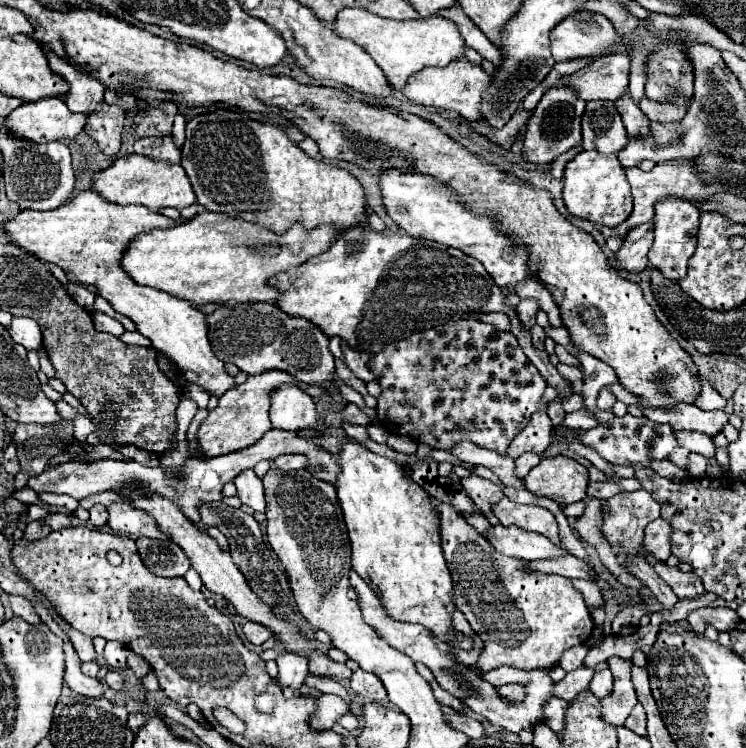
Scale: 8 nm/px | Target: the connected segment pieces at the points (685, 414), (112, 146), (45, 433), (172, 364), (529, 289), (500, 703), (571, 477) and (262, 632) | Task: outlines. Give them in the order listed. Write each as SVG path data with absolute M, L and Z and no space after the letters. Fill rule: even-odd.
M680 404L676 410L660 410L640 406L644 416L658 424L668 424L674 430L692 430L714 438L728 422L728 416L722 410L704 412L692 404Z
M102 104L100 112L96 116L90 116L90 120L86 122L84 132L98 142L100 150L106 156L114 156L120 150L122 128L124 128L122 108L112 104Z
M60 422L58 426L18 424L12 434L12 444L16 444L22 472L16 474L14 478L14 490L22 490L30 474L44 472L48 460L64 452L70 440L72 440L72 422Z
M86 190L70 198L60 208L48 212L22 210L20 216L14 216L4 224L4 230L8 242L20 246L24 252L36 256L38 260L60 266L70 282L86 286L90 292L108 300L116 312L130 318L136 324L138 332L152 342L160 370L184 394L188 392L188 384L196 384L204 392L220 398L226 390L236 386L236 382L230 374L226 374L224 362L218 360L210 348L208 328L204 324L206 316L186 300L168 296L166 292L148 286L138 286L120 268L124 248L136 234L154 228L172 228L180 222L186 220L170 220L138 204L112 204L106 202L100 194Z
M530 278L528 282L520 282L520 286L512 288L510 292L518 294L520 298L534 298L538 304L540 304L540 310L544 310L548 314L548 320L552 326L562 326L562 320L560 320L560 310L552 298L552 294L534 278Z
M350 570L350 584L352 588L358 592L358 604L360 604L360 610L362 610L362 616L366 620L368 626L372 626L378 636L390 644L392 648L404 652L410 660L414 662L422 662L426 664L434 678L438 680L438 684L450 692L452 696L456 696L458 700L462 700L468 708L472 708L476 714L482 714L484 718L488 718L494 726L500 726L504 730L510 730L510 732L520 732L520 730L530 730L534 728L536 722L542 722L544 716L542 716L542 706L548 698L552 698L552 678L548 676L546 670L532 670L532 672L522 672L522 686L526 690L526 698L524 702L520 704L510 704L498 696L496 688L488 682L484 682L482 674L476 672L476 668L472 668L480 656L480 650L482 650L482 640L476 636L474 638L474 650L466 652L466 650L460 650L456 646L450 648L450 644L438 640L436 636L432 636L430 632L426 632L424 626L418 626L418 624L404 624L404 622L396 622L392 620L390 616L386 616L384 608L380 606L380 600L376 596L376 592L372 592L372 588L354 572Z
M566 456L544 458L526 474L524 484L538 498L550 498L560 506L568 506L586 496L588 470Z
M246 622L246 624L244 624L242 632L244 632L244 636L246 636L252 644L256 644L256 646L264 644L264 642L272 636L272 632L268 632L268 628L258 626L258 624L250 624L250 622Z

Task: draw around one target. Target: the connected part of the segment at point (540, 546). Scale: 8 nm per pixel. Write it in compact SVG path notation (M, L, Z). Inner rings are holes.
M502 524L488 528L482 536L504 556L522 560L544 560L548 556L566 554L566 548L552 548L544 536L536 536L534 532L524 532L520 528L504 528Z

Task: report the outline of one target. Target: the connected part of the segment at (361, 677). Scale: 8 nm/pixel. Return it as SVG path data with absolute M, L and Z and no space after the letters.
M358 668L358 670L352 674L352 678L350 678L350 688L352 688L358 696L366 698L368 702L382 702L382 700L386 700L386 688L384 688L384 684L382 684L374 674L364 672L362 668Z

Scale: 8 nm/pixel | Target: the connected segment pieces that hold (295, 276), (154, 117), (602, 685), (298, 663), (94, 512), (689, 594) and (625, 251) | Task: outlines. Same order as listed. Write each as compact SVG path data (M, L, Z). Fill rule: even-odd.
M352 228L350 232L340 236L326 252L306 260L304 264L300 264L296 268L290 268L284 274L272 276L268 280L268 284L280 292L276 304L280 306L280 310L284 314L304 318L304 320L312 322L314 326L318 326L328 338L338 336L350 348L368 352L368 354L378 354L382 348L386 348L388 344L396 342L396 340L404 340L414 332L424 332L432 326L440 326L450 320L470 318L480 312L506 312L512 320L512 334L518 338L524 354L538 368L542 378L558 390L558 396L554 398L554 402L548 404L548 416L550 416L552 424L560 426L566 416L566 412L562 408L562 400L566 396L570 396L570 392L572 392L570 382L558 374L558 370L550 364L548 354L544 350L532 348L530 332L524 332L520 328L520 320L518 320L516 312L512 312L504 302L506 294L494 284L492 276L488 276L484 266L478 260L466 256L464 252L460 252L456 248L414 240L414 238L408 238L406 232L402 232L402 230L394 232L394 234L392 232L378 234L370 228ZM348 244L354 248L352 254L346 252Z
M164 102L160 104L158 110L148 110L146 114L142 114L136 134L138 136L168 136L172 134L172 124L176 114L178 114L178 106L172 102Z
M610 670L596 672L594 678L590 680L590 690L598 698L606 698L610 694L610 690L612 690L612 672Z
M284 652L276 658L276 664L280 668L278 678L276 678L276 686L298 690L304 684L304 678L308 674L308 664L304 664L302 656L294 656L292 652Z
M96 504L96 506L90 508L90 524L92 524L92 526L102 528L102 526L106 524L106 520L108 520L108 510L106 510L106 506Z
M646 554L646 560L658 570L658 576L674 590L674 594L678 596L678 598L700 598L700 596L704 596L706 594L706 590L704 590L704 586L702 586L702 582L698 580L698 576L694 574L684 574L684 572L680 572L678 568L670 568L670 566L666 566L666 564L662 564L662 562L658 562L654 556L650 556L650 554Z
M652 222L630 230L630 234L622 242L622 248L616 252L618 268L632 274L646 270L650 246L652 246Z

